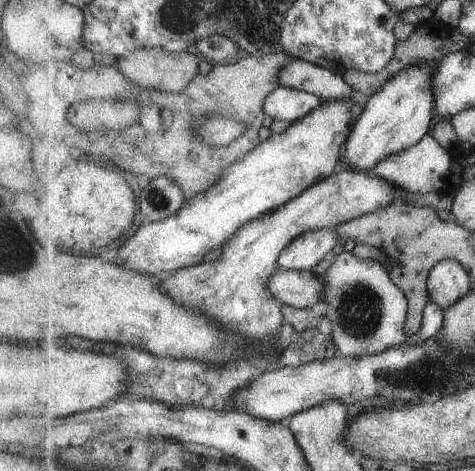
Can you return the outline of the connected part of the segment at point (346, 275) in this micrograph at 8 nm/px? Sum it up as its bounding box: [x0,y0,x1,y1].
[324,251,446,357]

